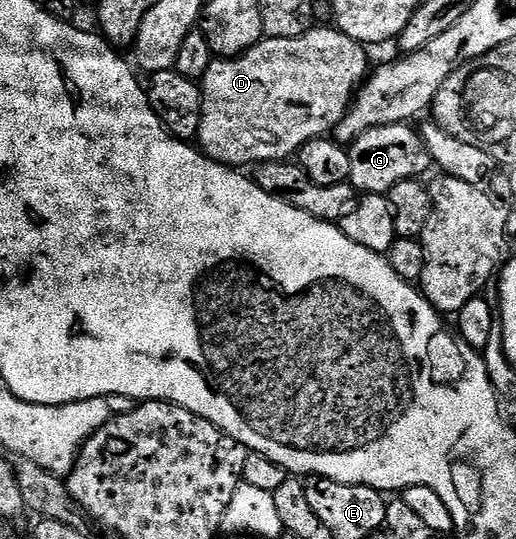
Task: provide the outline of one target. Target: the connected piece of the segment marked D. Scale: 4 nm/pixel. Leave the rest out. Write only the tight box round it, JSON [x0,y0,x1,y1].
[197,28,369,168]

